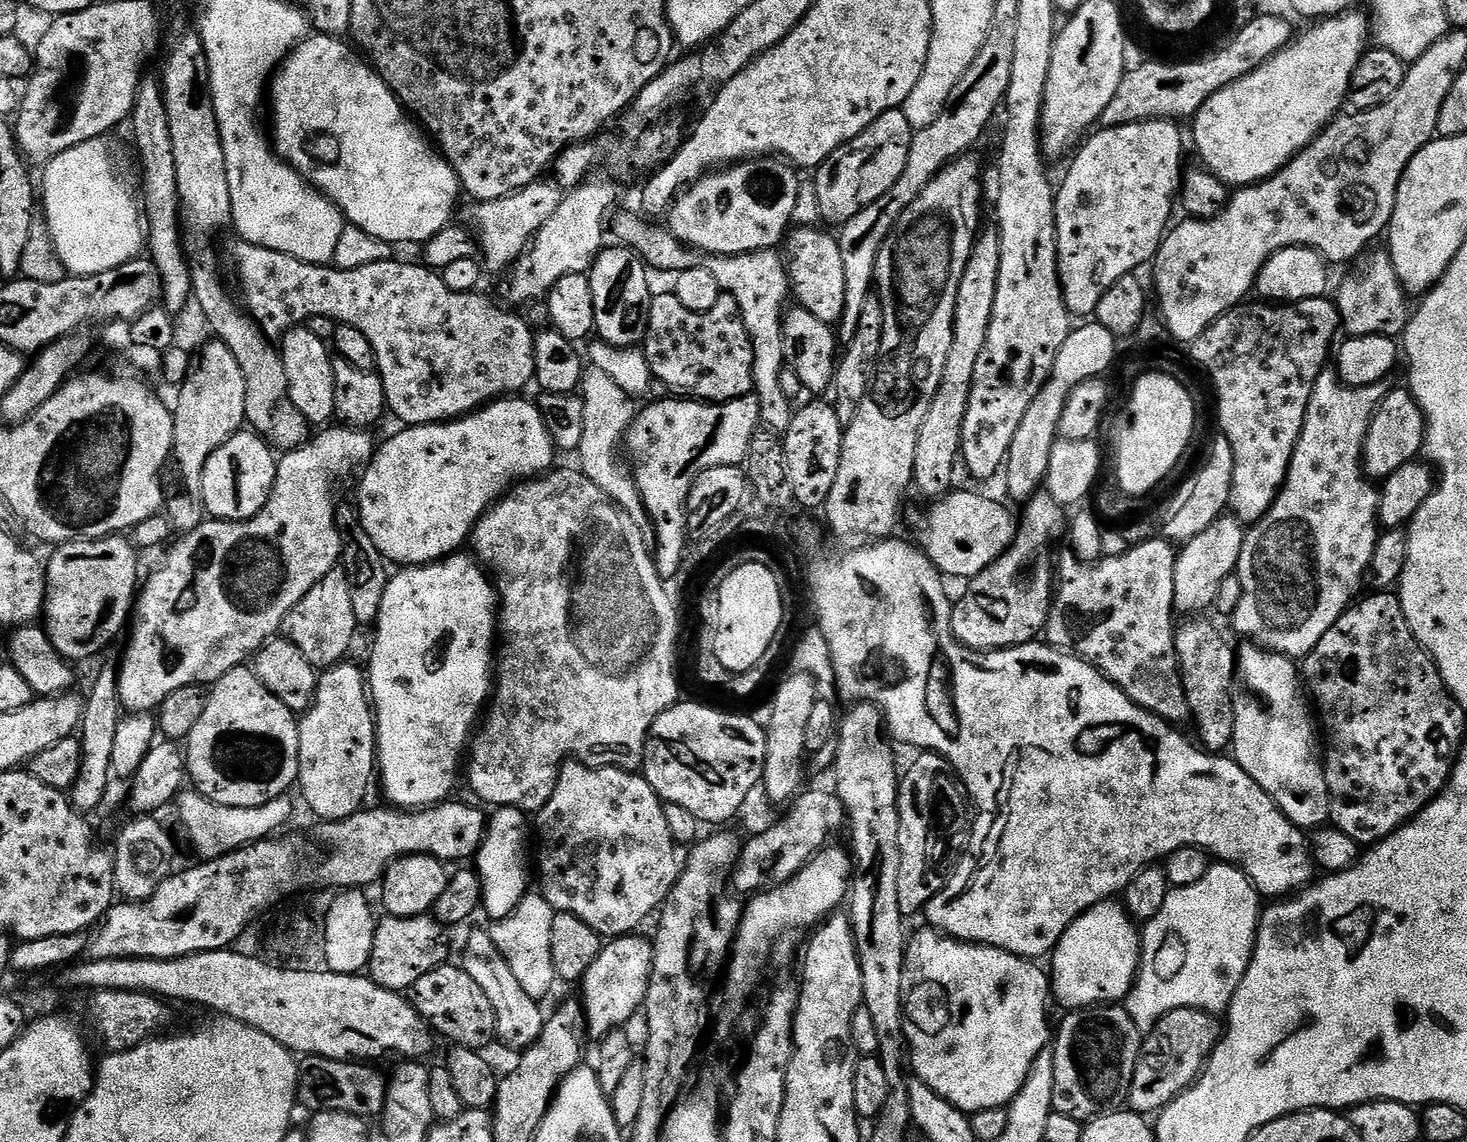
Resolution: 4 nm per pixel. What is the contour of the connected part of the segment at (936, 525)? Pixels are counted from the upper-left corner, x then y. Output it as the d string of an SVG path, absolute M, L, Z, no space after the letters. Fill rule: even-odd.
M949 491L928 508L920 520L920 541L928 561L936 567L941 577L964 576L971 578L982 574L1012 544L1017 525L1014 512L1004 504L983 496L980 492Z

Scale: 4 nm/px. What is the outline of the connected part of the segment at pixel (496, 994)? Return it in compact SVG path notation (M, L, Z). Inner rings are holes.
M491 931L472 932L468 936L468 945L464 948L464 960L462 967L484 993L486 998L490 998L490 1006L494 1006L496 1015L496 1040L504 1043L508 1048L523 1050L529 1048L542 1034L546 1012L540 1009L541 1005L526 990L522 990L522 985L518 978L514 978L514 970L510 970L510 962L502 958L502 950L494 946L494 938Z

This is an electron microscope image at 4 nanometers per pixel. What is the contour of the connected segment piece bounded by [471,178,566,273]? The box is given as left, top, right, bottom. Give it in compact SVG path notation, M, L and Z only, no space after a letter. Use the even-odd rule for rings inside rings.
M541 178L535 184L526 186L506 198L475 205L471 223L478 237L478 252L487 271L489 268L492 272L503 273L511 268L516 259L524 253L537 230L550 218L550 214L554 214L554 210L562 206L566 195L565 189L555 182L547 184L546 181L547 179Z

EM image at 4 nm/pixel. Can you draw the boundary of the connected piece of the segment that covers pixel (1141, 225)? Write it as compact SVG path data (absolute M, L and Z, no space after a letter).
M1143 120L1130 126L1101 127L1100 132L1093 131L1071 157L1072 165L1056 192L1056 273L1060 276L1064 305L1073 317L1091 317L1098 302L1102 302L1102 294L1106 294L1118 278L1133 275L1140 270L1136 268L1147 260L1149 263L1160 249L1170 228L1168 219L1182 179L1180 163L1184 160L1186 136L1180 133L1180 128L1174 120Z

